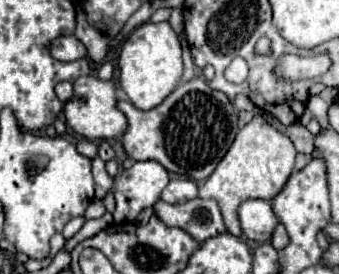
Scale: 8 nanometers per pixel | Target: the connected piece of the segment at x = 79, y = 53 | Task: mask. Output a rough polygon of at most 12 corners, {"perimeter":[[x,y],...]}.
{"perimeter":[[74,36],[52,42],[52,56],[60,62],[86,58],[86,46]]}

